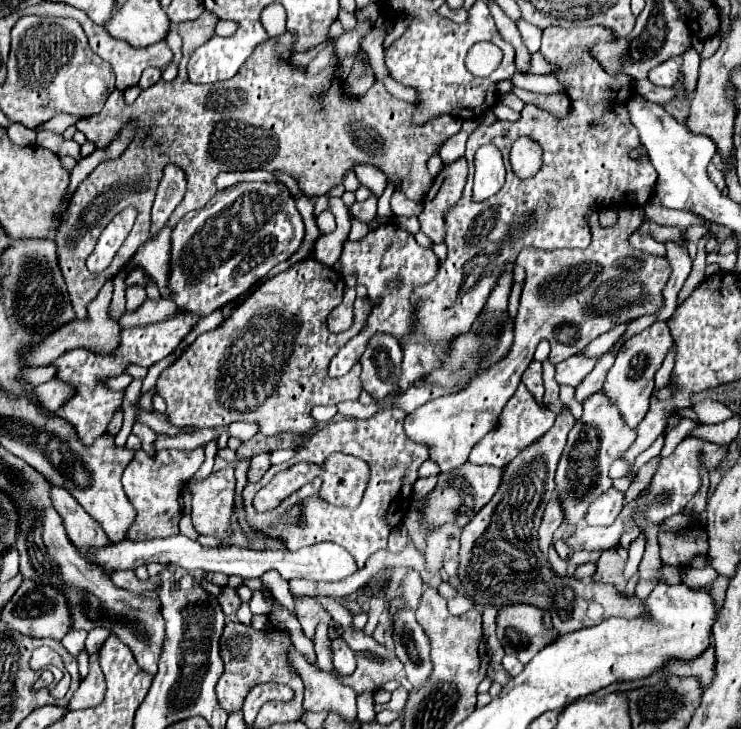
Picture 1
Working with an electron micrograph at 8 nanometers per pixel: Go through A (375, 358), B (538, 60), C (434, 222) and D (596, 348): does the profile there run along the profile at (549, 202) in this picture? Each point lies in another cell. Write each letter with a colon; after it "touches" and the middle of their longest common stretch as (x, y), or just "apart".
A: touches (401, 366)
B: touches (548, 62)
C: touches (458, 200)
D: apart

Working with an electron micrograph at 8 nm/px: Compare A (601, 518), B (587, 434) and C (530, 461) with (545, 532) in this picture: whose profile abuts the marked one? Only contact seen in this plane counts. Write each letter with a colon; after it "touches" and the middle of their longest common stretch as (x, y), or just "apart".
A: apart
B: touches (560, 507)
C: touches (539, 525)

